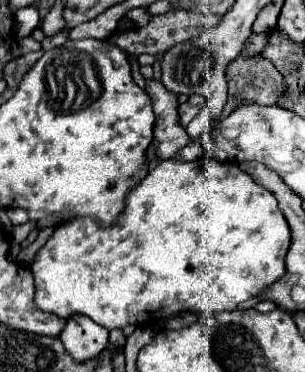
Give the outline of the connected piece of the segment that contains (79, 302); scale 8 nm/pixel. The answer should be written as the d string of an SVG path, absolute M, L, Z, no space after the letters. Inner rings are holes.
M202 158L192 162L181 162L181 160L163 160L163 162L159 162L155 168L151 168L151 170L149 170L147 178L145 178L145 180L143 180L143 182L141 182L135 190L131 190L131 192L129 192L129 196L127 196L127 206L125 206L125 210L123 210L123 214L121 214L121 218L119 218L119 222L117 222L115 226L111 226L111 228L99 228L99 226L95 226L95 222L93 222L91 218L77 218L77 220L69 220L69 222L61 224L59 228L55 228L55 232L49 236L49 240L45 242L45 246L37 252L35 262L31 264L31 272L33 272L33 278L35 278L35 304L37 304L43 312L57 314L57 316L59 316L59 318L63 318L63 320L67 320L71 314L83 314L83 316L89 316L93 322L101 324L101 326L103 326L103 328L107 328L107 330L125 328L127 324L131 324L131 326L143 326L143 324L147 324L147 322L151 322L151 320L169 318L169 316L173 316L175 312L179 312L179 314L181 314L181 312L217 314L217 312L223 312L223 310L235 310L241 302L247 302L247 300L251 300L251 298L257 298L257 296L259 296L259 292L261 292L263 288L267 288L269 284L273 284L275 280L279 280L279 278L285 274L285 254L287 254L287 250L289 250L289 230L287 230L287 222L285 222L283 214L277 210L275 196L273 196L269 190L265 190L263 186L259 186L257 182L253 182L253 178L251 178L247 172L239 170L239 166L237 166L235 162L219 162L211 158Z

